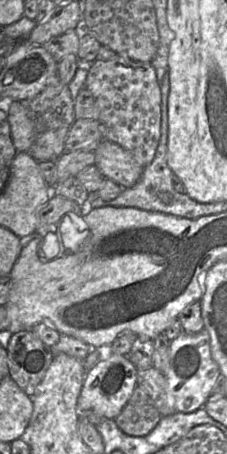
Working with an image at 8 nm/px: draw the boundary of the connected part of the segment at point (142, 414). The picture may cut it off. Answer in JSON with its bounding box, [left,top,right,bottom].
[114,385,161,437]

